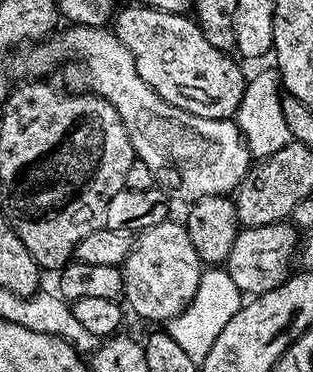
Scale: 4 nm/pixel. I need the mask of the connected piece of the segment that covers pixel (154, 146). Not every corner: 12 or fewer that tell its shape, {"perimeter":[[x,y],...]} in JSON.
{"perimeter":[[70,25],[26,57],[65,61],[120,115],[167,194],[233,194],[252,164],[234,119],[172,107],[109,29]]}

